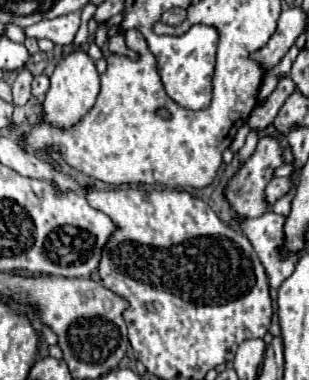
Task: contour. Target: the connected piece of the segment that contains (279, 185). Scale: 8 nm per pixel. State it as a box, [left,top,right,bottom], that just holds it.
[266,178,290,206]

